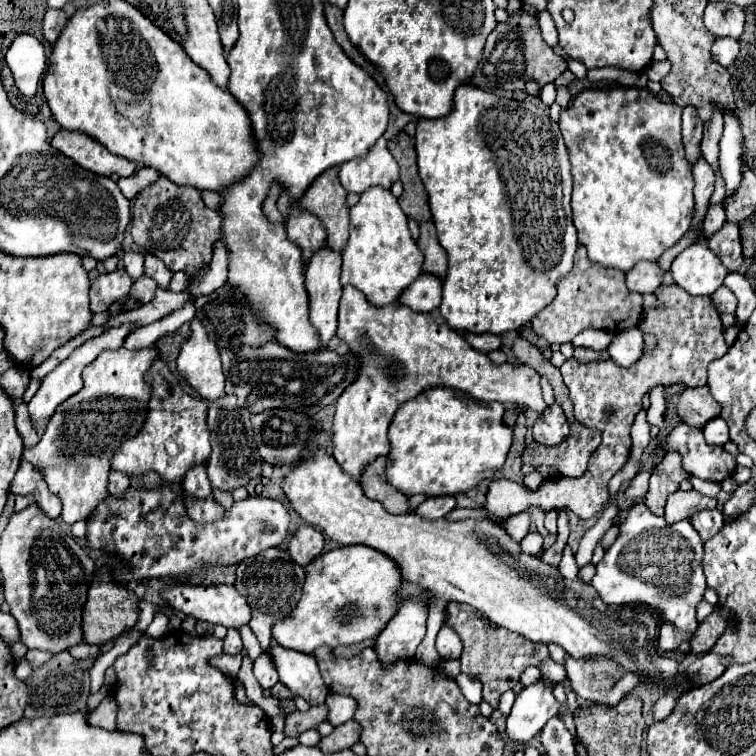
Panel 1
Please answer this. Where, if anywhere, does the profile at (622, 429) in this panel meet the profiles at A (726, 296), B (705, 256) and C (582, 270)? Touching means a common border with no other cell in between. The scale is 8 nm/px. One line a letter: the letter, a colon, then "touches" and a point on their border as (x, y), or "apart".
A: touches (715, 306)
B: touches (690, 293)
C: touches (642, 318)

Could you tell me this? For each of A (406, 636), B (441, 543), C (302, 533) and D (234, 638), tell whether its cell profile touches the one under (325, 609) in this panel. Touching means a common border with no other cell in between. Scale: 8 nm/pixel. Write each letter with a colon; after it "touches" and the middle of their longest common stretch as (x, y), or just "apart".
A: touches (388, 623)
B: touches (383, 553)
C: touches (313, 560)
D: apart

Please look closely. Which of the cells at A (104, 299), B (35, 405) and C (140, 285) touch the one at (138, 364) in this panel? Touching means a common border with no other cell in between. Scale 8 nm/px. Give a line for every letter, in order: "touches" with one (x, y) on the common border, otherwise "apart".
A: apart
B: touches (82, 380)
C: apart

